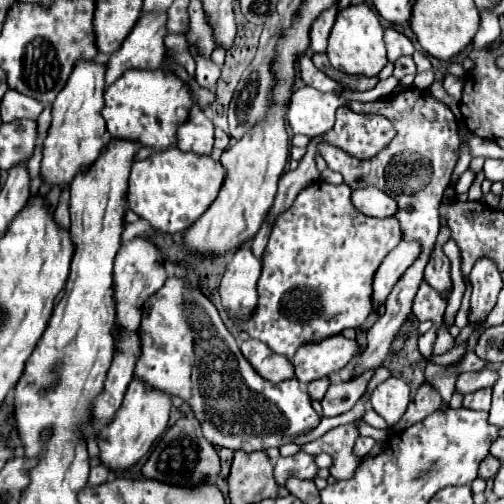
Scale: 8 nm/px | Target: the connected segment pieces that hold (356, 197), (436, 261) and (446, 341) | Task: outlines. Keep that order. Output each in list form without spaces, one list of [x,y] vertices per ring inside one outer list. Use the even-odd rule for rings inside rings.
[[[378,188],[354,190],[352,202],[362,214],[368,214],[368,216],[374,216],[374,218],[386,218],[386,216],[396,214],[396,202]]]
[[[440,246],[430,256],[430,262],[424,270],[424,280],[438,292],[452,292],[452,278],[450,278],[450,260],[442,252]]]
[[[440,326],[438,330],[438,336],[436,336],[436,344],[434,344],[434,354],[446,354],[454,348],[454,338],[450,336],[448,328]]]

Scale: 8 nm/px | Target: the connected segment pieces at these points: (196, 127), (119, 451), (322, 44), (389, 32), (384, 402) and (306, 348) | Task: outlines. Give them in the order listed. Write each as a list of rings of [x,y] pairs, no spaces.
[[[198,106],[192,108],[190,120],[178,128],[178,148],[200,156],[210,154],[214,148],[214,124]]]
[[[134,378],[128,384],[124,402],[118,408],[114,422],[100,432],[98,438],[100,460],[112,470],[124,470],[134,466],[150,450],[152,442],[166,430],[170,410],[172,410],[172,400],[166,392],[162,394],[160,390],[154,390],[152,386],[140,382],[140,378]]]
[[[336,6],[330,10],[324,10],[316,22],[312,24],[310,30],[310,48],[318,54],[318,52],[326,52],[326,44],[328,44],[328,36],[330,36],[330,28],[334,26],[336,20]]]
[[[394,28],[384,30],[384,42],[386,42],[390,62],[396,62],[400,56],[414,52],[414,44],[410,42],[410,38],[406,38],[402,32],[398,32]]]
[[[390,376],[382,384],[378,384],[378,388],[370,396],[372,408],[376,410],[376,414],[380,414],[386,420],[388,426],[394,426],[400,420],[408,402],[410,402],[408,384],[394,376]]]
[[[340,334],[320,340],[320,344],[302,344],[292,358],[296,378],[300,382],[326,378],[328,374],[338,372],[358,352],[358,342]]]

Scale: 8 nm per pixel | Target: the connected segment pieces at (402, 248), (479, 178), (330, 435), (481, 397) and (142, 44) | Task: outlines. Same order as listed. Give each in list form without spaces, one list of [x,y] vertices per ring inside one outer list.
[[[402,240],[380,264],[372,288],[372,304],[380,304],[388,298],[390,290],[394,288],[394,284],[400,280],[400,276],[410,268],[410,264],[416,260],[416,256],[420,256],[420,244],[416,244],[414,240]]]
[[[479,172],[476,176],[474,182],[472,183],[469,192],[468,192],[468,200],[469,201],[479,201],[482,196],[481,191],[481,183],[485,179],[484,172]]]
[[[346,424],[346,426],[338,426],[330,432],[326,432],[322,438],[304,444],[302,450],[306,454],[320,454],[326,452],[332,456],[332,466],[330,466],[330,474],[336,480],[346,480],[354,474],[356,466],[362,462],[358,456],[354,456],[354,442],[358,438],[356,426],[354,424]]]
[[[482,388],[480,392],[472,392],[472,394],[464,396],[464,408],[488,410],[490,408],[490,394],[492,394],[492,388]]]
[[[166,14],[140,16],[138,24],[122,42],[120,50],[116,50],[106,64],[106,86],[114,84],[114,80],[120,78],[128,68],[158,68],[166,54],[164,36]]]

